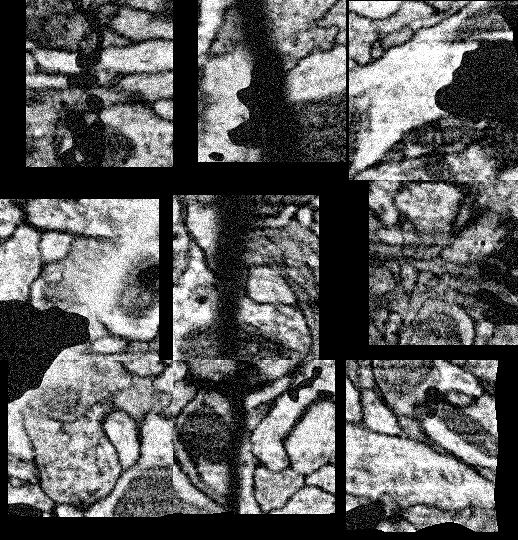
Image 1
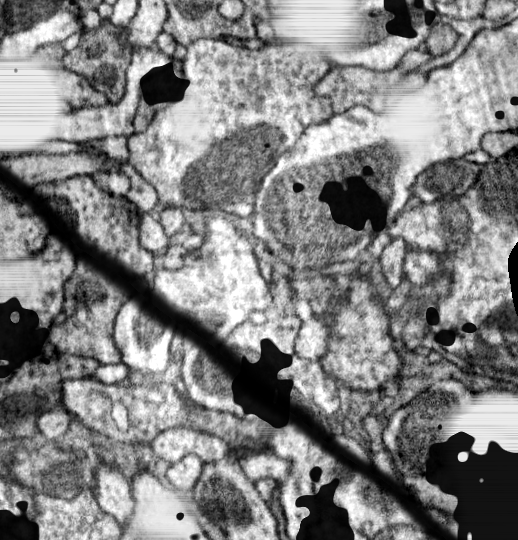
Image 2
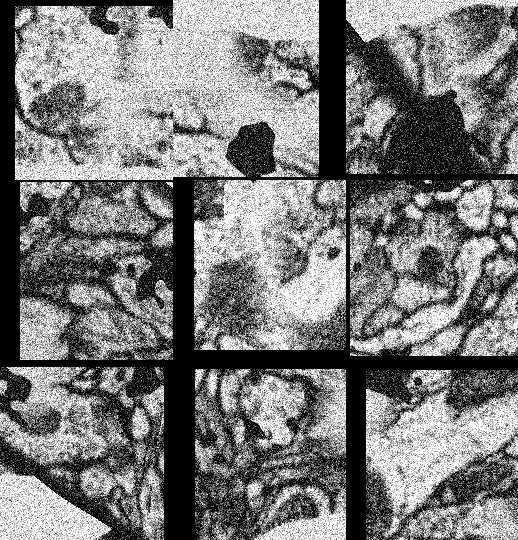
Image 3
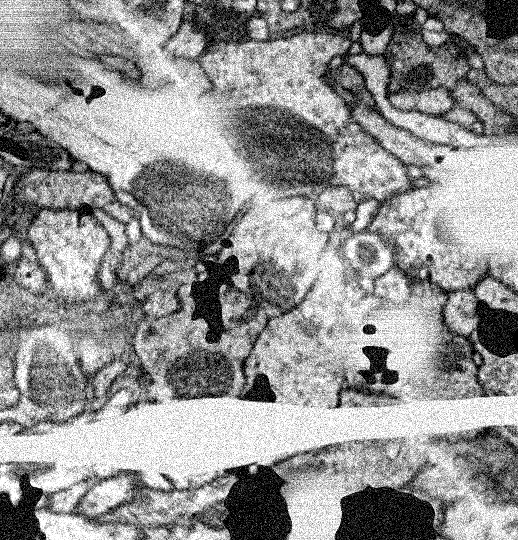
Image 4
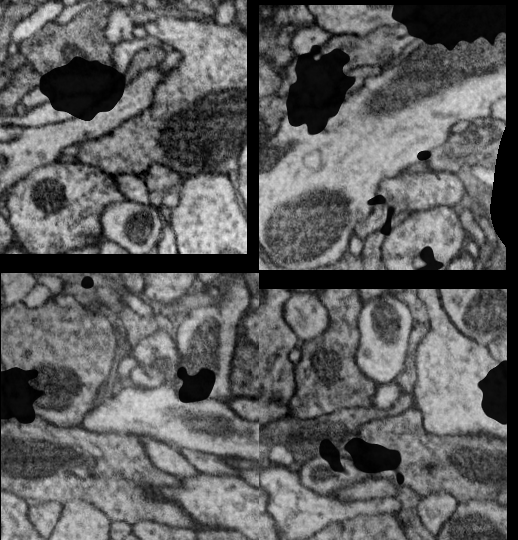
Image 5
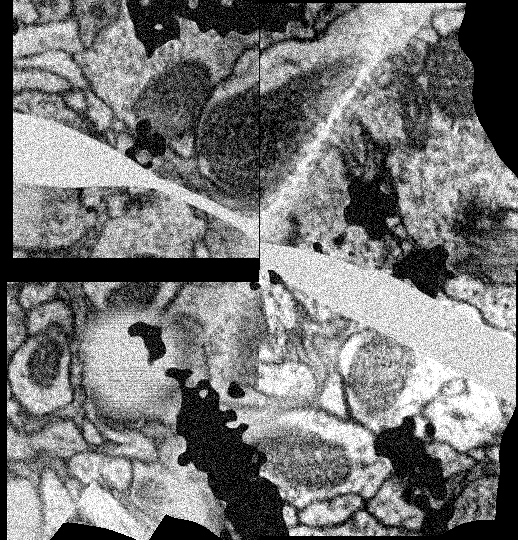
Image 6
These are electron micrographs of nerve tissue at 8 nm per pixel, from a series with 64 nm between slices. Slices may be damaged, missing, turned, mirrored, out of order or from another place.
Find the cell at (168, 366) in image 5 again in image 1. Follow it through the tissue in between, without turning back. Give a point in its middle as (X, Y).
(409, 273)

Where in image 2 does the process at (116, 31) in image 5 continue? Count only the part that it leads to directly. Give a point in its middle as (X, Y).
(152, 15)

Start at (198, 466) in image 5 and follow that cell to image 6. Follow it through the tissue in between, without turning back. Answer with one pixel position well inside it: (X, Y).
(332, 399)

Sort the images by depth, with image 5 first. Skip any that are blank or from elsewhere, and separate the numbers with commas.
5, 4, 3, 1, 2, 6

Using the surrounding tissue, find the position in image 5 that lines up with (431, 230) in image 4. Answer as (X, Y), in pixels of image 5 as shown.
(70, 202)

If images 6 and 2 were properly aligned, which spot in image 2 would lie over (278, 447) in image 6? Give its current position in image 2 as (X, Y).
(350, 479)

